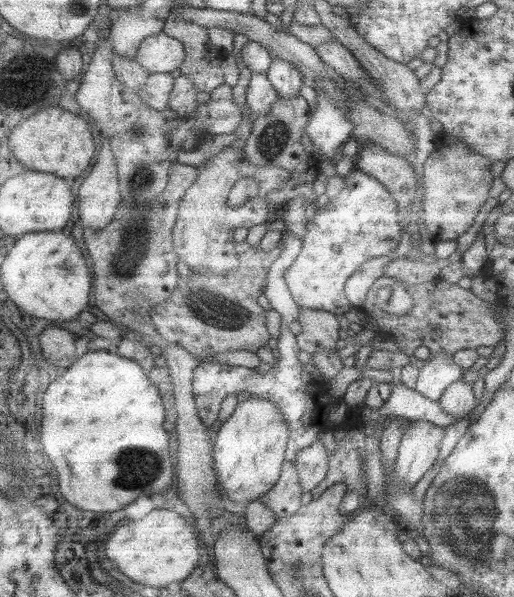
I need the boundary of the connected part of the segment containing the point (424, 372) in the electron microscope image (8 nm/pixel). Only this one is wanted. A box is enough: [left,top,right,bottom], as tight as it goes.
[414,353,463,401]

